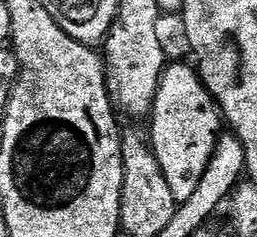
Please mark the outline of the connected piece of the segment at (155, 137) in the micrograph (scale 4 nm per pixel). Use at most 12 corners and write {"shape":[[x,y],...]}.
{"shape":[[191,65],[162,73],[150,146],[178,205],[224,128]]}

